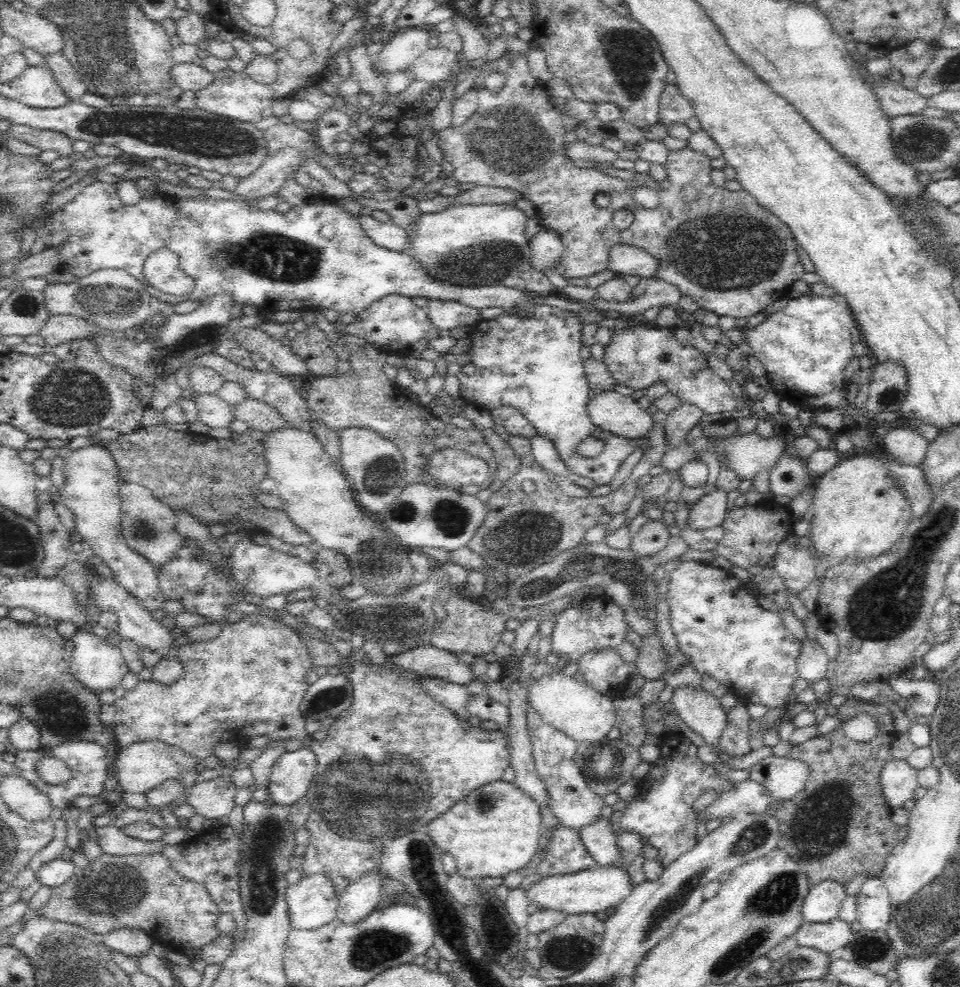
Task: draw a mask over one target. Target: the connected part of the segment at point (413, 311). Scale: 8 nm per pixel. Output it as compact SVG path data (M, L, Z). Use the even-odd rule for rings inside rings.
M392 295L372 303L366 312L357 316L356 322L345 326L345 332L378 345L385 355L396 355L407 353L416 342L426 340L428 330L433 327L426 309L419 308L406 296Z

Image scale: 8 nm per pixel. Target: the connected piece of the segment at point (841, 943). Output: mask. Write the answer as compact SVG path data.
M834 919L824 924L804 923L795 932L800 947L833 953L849 945L853 933L848 923Z

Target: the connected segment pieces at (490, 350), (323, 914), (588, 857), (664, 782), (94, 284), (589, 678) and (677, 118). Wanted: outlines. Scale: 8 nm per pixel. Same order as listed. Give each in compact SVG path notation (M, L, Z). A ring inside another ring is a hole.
M538 305L532 308L526 316L518 317L510 314L495 319L485 319L476 323L471 333L472 346L468 353L476 370L472 375L460 372L460 396L471 404L494 410L500 406L511 406L536 429L536 435L546 437L552 441L559 457L564 461L569 472L590 478L595 486L608 486L616 476L624 461L636 450L648 446L648 439L625 439L610 432L602 431L592 422L586 413L586 404L591 397L588 392L588 381L582 367L583 358L580 357L583 325L571 310L562 310L549 305ZM589 436L604 443L604 450L597 457L582 456L578 452L579 444Z
M312 875L288 884L286 899L292 929L314 930L336 919L339 898L326 875Z
M561 823L553 827L544 847L538 843L537 852L542 854L543 859L534 867L532 877L536 882L551 876L576 874L596 865L593 856L580 838L579 830L568 828Z
M669 736L660 745L660 760L656 766L664 768L664 776L658 772L649 772L648 778L639 781L640 796L632 799L620 812L614 812L611 818L613 833L620 830L633 830L642 837L644 844L650 844L658 850L657 859L663 867L670 866L680 856L690 852L697 843L696 819L692 810L693 800L699 799L706 791L722 795L731 791L736 782L729 782L717 771L713 764L705 764L698 756L699 747L690 739L678 740L678 736Z
M122 270L96 272L96 274L88 276L88 278L82 278L78 282L70 282L70 284L48 284L43 291L43 298L48 314L72 315L76 318L84 319L88 321L88 325L102 330L122 330L127 332L134 326L142 326L145 322L149 322L154 315L162 315L162 317L168 318L168 316L174 314L174 305L150 295L149 290L143 283L135 280L130 274Z
M600 650L600 652L588 652L584 656L584 660L580 660L578 665L578 672L584 677L584 682L597 692L600 692L613 701L615 697L612 695L612 690L615 686L626 684L632 678L635 672L634 666L628 665L618 654L617 650Z
M666 85L659 100L659 117L665 126L686 124L695 117L692 101L686 98L676 85Z

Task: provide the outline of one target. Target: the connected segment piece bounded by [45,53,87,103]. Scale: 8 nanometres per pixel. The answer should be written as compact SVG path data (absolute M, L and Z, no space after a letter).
M62 54L46 55L48 67L53 72L56 82L60 85L68 103L81 102L87 92L87 86L80 81L68 59Z

